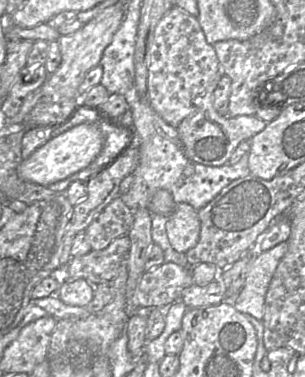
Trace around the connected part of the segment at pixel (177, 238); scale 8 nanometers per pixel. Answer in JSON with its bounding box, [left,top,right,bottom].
[166,203,199,253]

